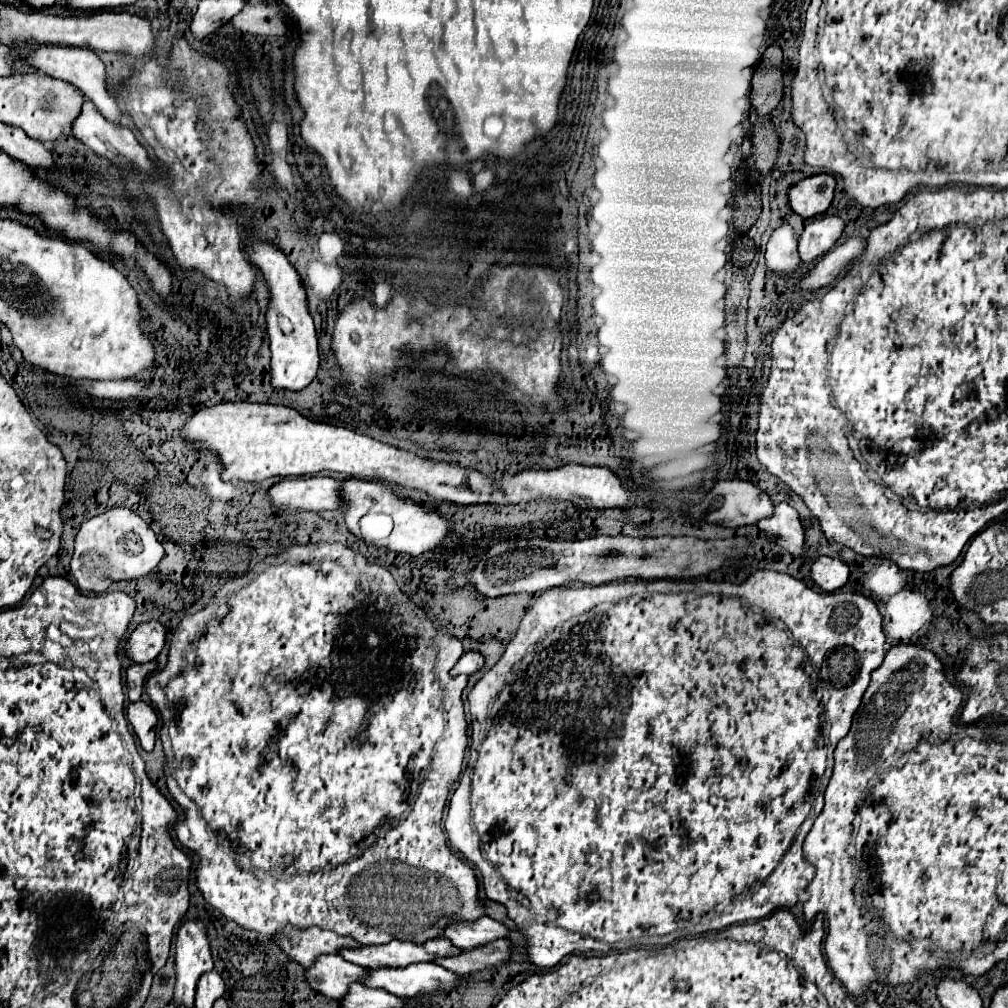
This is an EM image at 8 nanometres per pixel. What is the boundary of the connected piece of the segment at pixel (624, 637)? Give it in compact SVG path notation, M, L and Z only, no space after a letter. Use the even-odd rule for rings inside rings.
M757 571L741 584L714 582L708 579L703 579L699 583L689 581L686 584L686 580L657 579L657 581L639 581L639 583L613 581L613 583L605 583L597 587L589 585L589 587L549 589L537 599L533 609L523 617L519 631L507 644L501 659L467 695L467 705L471 713L471 729L473 729L472 742L469 743L467 767L459 779L457 789L453 791L449 799L445 829L449 835L451 847L457 853L461 853L465 859L475 863L475 869L479 869L481 873L487 897L507 907L507 913L517 923L519 931L529 937L529 959L531 963L539 967L553 967L565 955L573 955L573 953L583 953L591 949L611 951L615 943L625 939L637 939L645 934L645 931L649 931L651 936L662 936L679 931L681 938L693 937L708 931L716 931L715 929L723 929L733 923L763 919L779 909L789 909L797 903L799 891L803 891L815 875L813 867L805 863L803 859L803 839L809 833L817 815L823 811L821 787L827 787L823 779L825 771L833 769L833 751L839 739L849 733L851 717L855 715L861 703L861 697L869 685L871 673L877 667L881 667L883 657L885 657L885 633L881 627L881 613L871 599L863 595L855 595L855 593L845 593L845 591L833 591L833 593L815 591L807 587L803 581L797 581L787 573ZM495 695L497 699L489 713L489 705ZM477 833L481 837L481 851L485 859L489 859L489 863L483 859L479 851ZM491 863L493 867L497 867L497 873L505 881L491 873Z

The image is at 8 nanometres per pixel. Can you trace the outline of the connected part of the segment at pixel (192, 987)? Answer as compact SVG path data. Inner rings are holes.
M187 921L177 931L177 955L175 955L175 1007L193 1007L197 995L197 979L213 971L213 959L209 951L207 931L197 921Z

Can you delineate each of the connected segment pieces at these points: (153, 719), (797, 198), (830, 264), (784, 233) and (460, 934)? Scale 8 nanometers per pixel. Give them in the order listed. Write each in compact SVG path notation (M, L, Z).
M137 701L127 707L127 719L129 719L135 735L139 737L141 747L145 751L153 751L157 727L159 727L157 711L151 705L147 705L145 701Z
M821 173L809 179L795 183L789 189L789 203L791 209L797 211L803 219L813 219L829 209L835 195L835 177Z
M859 235L847 237L847 241L835 249L831 249L803 279L801 287L803 289L817 289L817 287L825 287L829 283L833 283L843 269L853 263L853 259L861 257L865 251L865 241Z
M781 225L773 231L767 251L767 267L777 275L789 275L801 269L801 257L797 253L797 235L791 225Z
M481 917L475 923L453 923L443 933L443 937L451 939L451 943L459 949L483 947L485 943L493 943L493 939L501 939L507 935L509 929L491 917Z

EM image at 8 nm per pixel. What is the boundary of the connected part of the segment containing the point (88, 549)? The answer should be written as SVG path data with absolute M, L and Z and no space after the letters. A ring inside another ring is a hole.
M115 507L103 515L91 517L81 525L75 539L71 573L79 589L103 593L111 583L147 577L159 565L163 555L165 549L149 523L127 507Z

